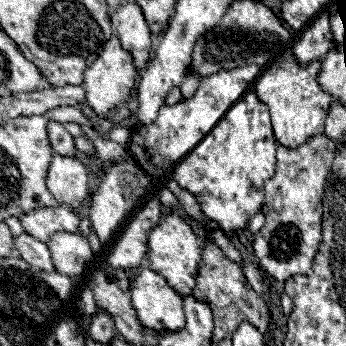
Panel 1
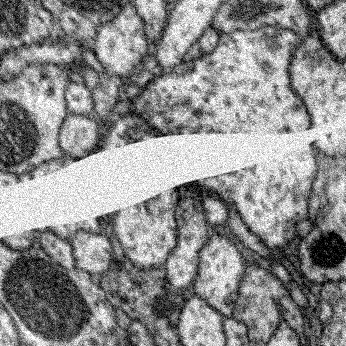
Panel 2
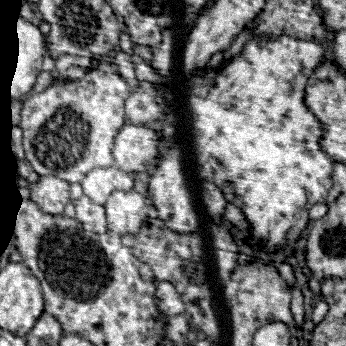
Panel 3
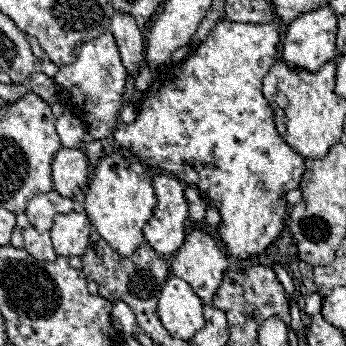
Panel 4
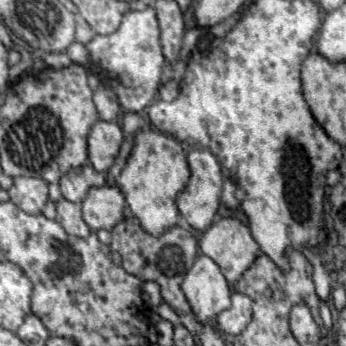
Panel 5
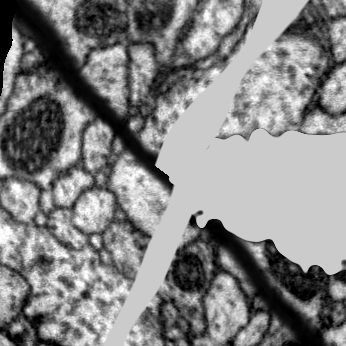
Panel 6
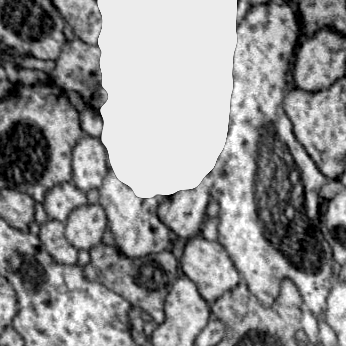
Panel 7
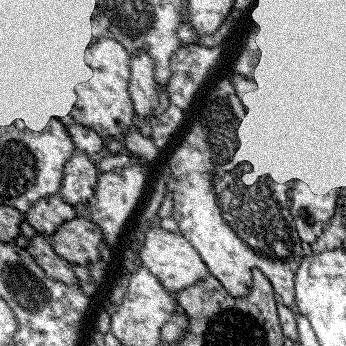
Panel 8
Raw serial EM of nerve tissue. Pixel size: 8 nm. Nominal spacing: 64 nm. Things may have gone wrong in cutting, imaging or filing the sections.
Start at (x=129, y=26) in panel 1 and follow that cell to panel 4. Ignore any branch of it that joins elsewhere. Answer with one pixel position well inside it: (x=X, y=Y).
(x=130, y=41)

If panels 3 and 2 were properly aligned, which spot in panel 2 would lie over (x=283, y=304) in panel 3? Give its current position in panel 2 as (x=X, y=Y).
(x=289, y=315)

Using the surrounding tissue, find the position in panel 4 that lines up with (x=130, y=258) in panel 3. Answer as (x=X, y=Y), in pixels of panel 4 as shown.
(x=83, y=277)

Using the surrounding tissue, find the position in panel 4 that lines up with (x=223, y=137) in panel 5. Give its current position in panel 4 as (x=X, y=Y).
(x=187, y=161)

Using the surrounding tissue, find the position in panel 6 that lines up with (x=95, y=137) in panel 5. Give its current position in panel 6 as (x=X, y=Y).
(x=91, y=132)

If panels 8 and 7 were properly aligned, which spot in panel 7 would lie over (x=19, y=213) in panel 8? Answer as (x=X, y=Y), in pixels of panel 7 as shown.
(x=34, y=202)

